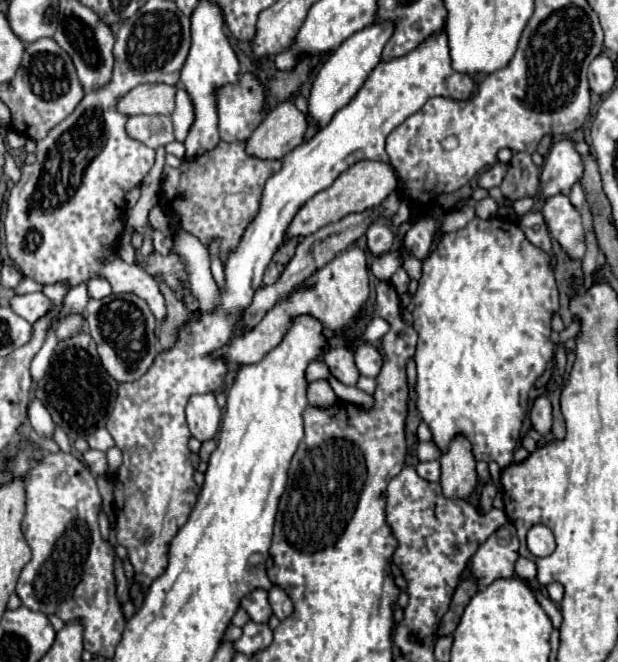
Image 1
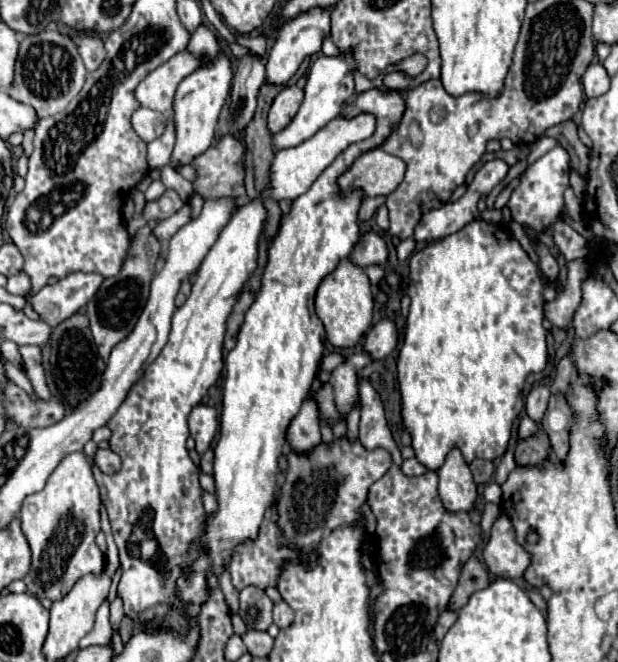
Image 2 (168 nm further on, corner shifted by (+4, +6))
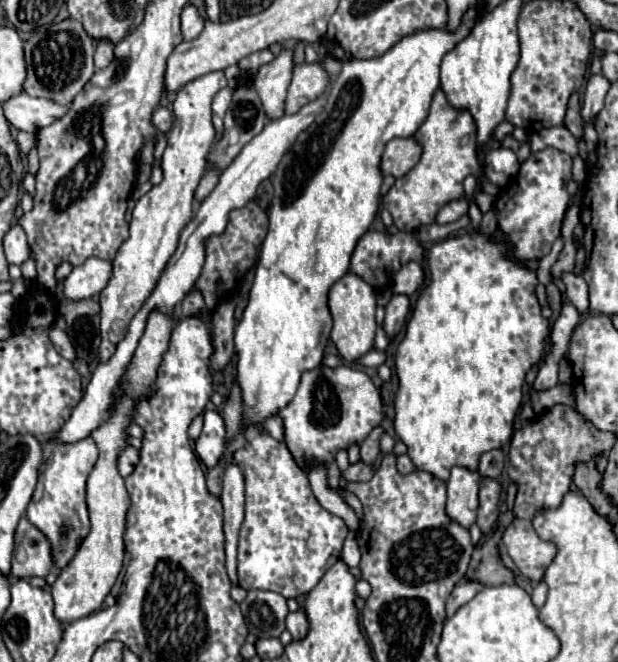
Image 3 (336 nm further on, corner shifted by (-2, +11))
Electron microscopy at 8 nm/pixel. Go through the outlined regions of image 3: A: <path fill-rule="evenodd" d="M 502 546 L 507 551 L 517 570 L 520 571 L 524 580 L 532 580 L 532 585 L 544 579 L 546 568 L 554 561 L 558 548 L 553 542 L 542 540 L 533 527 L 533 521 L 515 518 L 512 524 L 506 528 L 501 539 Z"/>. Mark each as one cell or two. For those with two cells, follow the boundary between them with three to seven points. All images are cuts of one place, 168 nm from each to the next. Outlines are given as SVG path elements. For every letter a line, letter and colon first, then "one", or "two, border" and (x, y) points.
A: one

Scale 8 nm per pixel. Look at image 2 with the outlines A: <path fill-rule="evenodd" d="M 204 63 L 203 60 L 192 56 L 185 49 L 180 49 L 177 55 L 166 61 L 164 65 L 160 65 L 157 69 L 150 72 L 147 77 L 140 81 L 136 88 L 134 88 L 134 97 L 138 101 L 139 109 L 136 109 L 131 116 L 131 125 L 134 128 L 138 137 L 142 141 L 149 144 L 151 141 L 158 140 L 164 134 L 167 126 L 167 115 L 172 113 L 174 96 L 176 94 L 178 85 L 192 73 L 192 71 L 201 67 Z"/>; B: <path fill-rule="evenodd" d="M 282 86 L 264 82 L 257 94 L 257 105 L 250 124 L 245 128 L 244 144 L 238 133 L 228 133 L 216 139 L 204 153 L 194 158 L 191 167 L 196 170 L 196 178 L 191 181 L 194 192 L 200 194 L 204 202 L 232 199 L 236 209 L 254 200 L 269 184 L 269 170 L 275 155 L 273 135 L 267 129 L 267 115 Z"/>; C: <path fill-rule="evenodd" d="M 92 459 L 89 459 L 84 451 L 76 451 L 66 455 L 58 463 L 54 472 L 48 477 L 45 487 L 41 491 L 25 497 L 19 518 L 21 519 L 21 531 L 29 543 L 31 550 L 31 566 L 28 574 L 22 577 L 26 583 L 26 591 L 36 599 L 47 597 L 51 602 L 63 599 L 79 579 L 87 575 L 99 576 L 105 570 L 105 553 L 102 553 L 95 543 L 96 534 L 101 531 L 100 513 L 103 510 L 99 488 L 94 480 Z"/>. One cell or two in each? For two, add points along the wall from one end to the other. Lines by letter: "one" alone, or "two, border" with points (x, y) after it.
A: two, border (139, 106), (145, 106), (166, 115)
B: two, border (244, 144), (244, 154), (242, 157), (242, 162), (245, 165), (244, 186), (249, 199)
C: one

